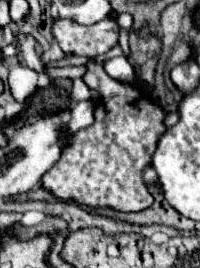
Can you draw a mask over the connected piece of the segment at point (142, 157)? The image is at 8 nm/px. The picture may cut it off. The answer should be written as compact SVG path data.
M89 63L87 69L89 71L83 77L85 83L91 89L97 89L101 93L101 101L95 109L95 123L91 127L75 133L71 145L65 147L61 159L55 163L55 167L51 171L45 173L43 187L59 199L71 199L71 201L77 201L87 207L111 207L111 209L123 211L123 213L143 211L153 205L153 197L147 191L145 181L143 181L143 171L151 163L151 157L155 153L159 137L167 131L167 127L163 125L165 111L161 107L157 107L147 95L143 95L133 85L111 79L103 71L101 63Z

